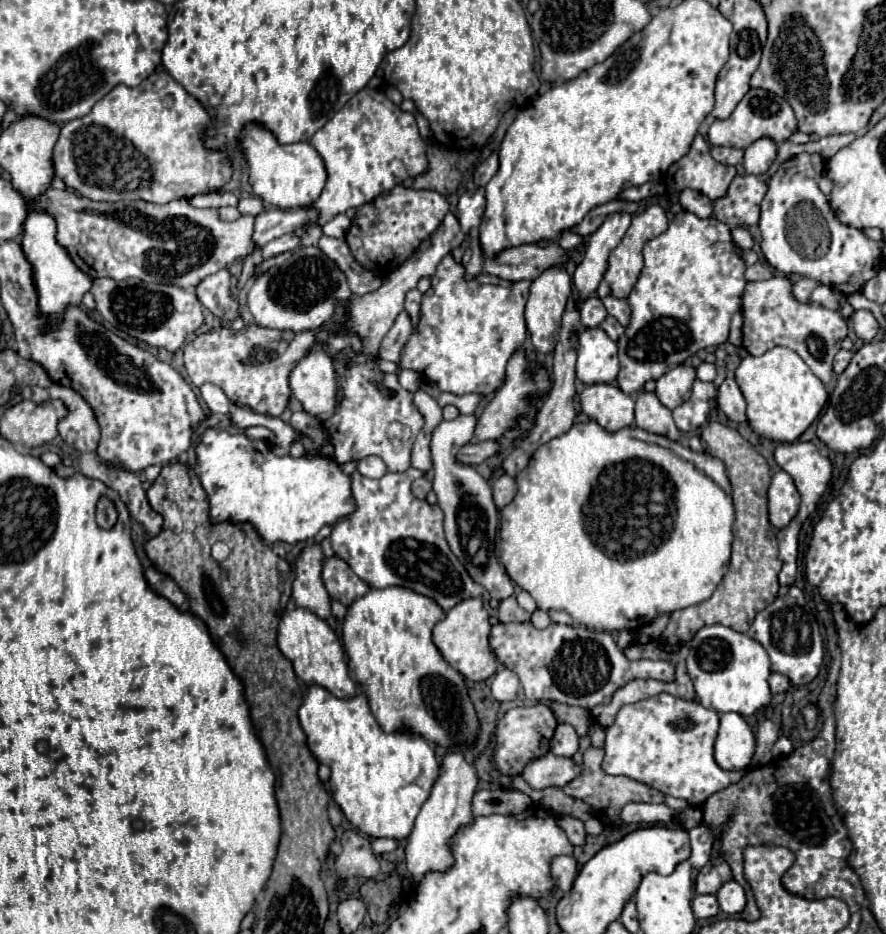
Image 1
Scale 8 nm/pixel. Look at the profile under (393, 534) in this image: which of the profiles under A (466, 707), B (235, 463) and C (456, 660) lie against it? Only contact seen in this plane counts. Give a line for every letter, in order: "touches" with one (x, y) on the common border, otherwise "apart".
A: touches (415, 592)
B: touches (352, 501)
C: touches (463, 600)

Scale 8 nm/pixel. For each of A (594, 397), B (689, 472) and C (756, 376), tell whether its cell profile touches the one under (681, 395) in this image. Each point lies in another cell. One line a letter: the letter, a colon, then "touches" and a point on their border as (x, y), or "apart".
A: apart
B: apart
C: apart

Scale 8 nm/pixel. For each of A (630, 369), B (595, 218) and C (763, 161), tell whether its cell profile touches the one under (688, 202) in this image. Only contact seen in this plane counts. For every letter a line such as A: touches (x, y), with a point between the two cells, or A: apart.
A: touches (697, 215)
B: apart
C: apart

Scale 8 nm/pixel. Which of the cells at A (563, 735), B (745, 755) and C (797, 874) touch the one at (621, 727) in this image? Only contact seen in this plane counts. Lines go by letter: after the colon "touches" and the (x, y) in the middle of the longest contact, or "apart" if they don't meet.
A: apart
B: touches (713, 751)
C: touches (723, 788)

